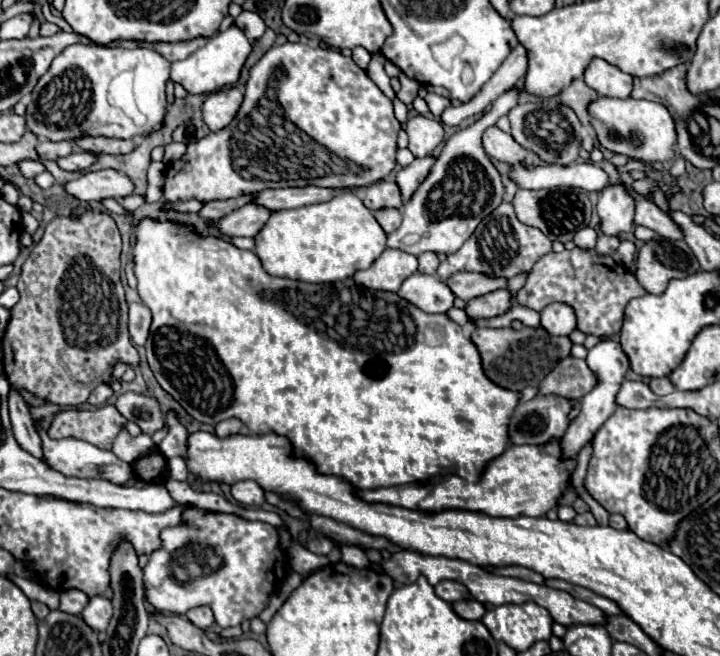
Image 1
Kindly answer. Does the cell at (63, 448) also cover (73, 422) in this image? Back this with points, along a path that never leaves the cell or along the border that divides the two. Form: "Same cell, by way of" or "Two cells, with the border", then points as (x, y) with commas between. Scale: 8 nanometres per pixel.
Two cells, with the border (47, 432), (52, 439), (76, 438), (92, 443), (92, 445), (96, 445), (100, 449), (112, 450)

